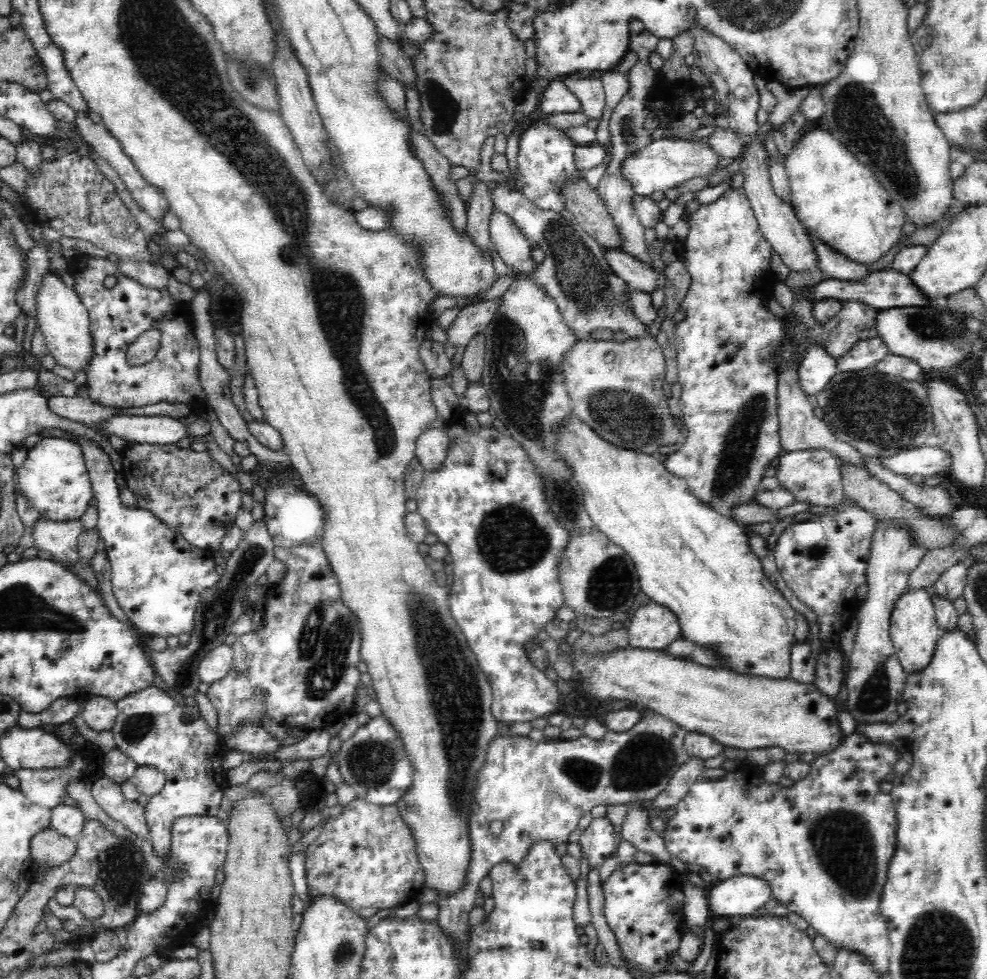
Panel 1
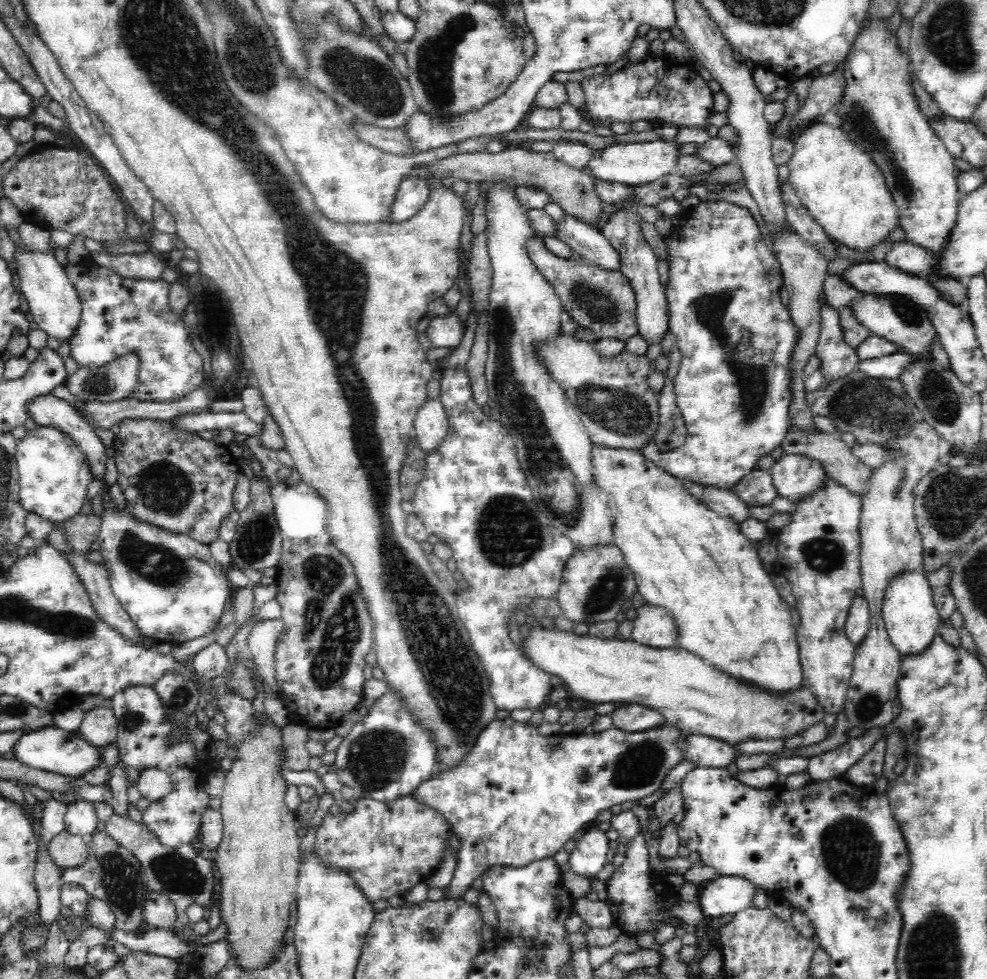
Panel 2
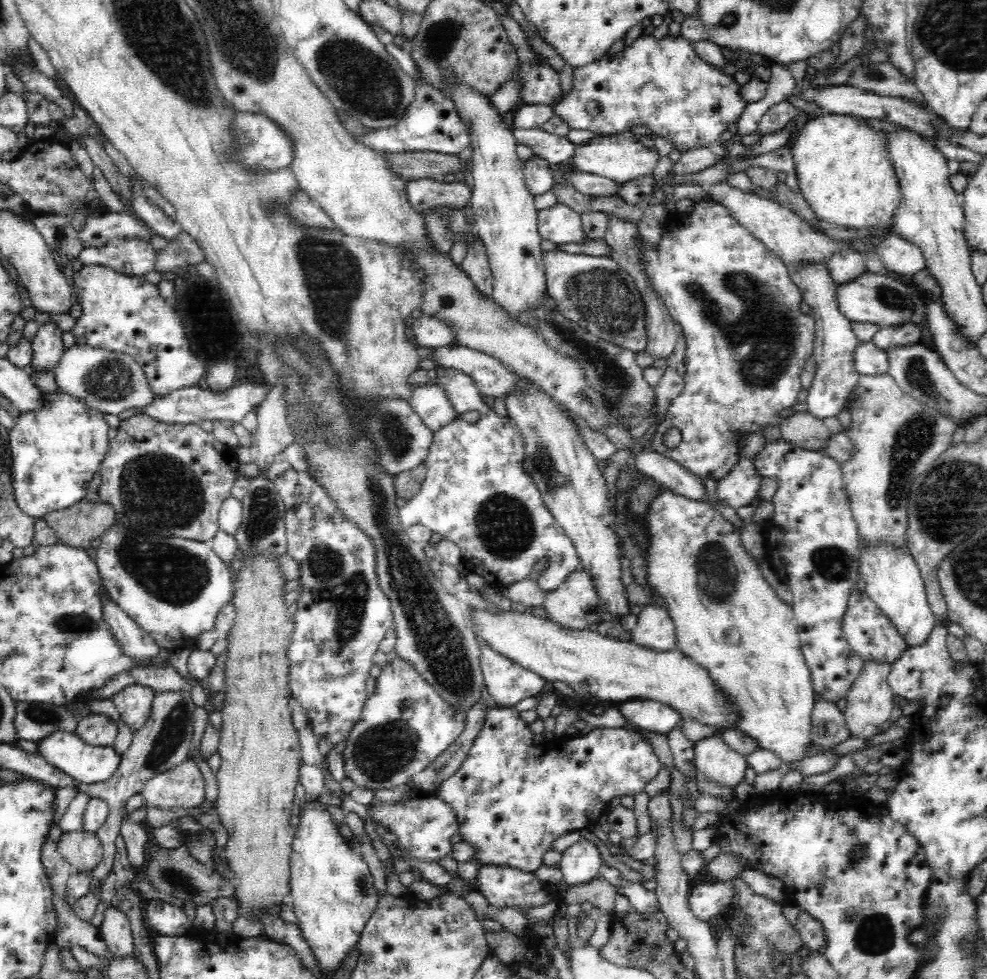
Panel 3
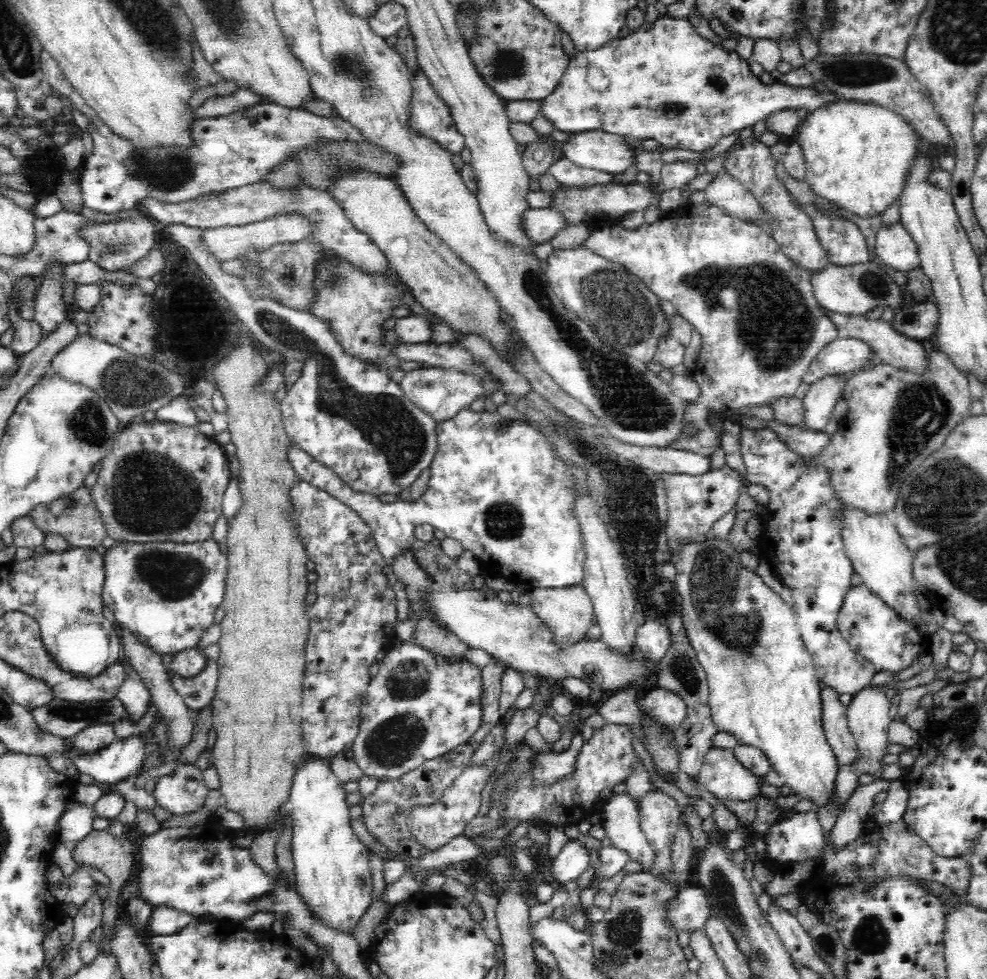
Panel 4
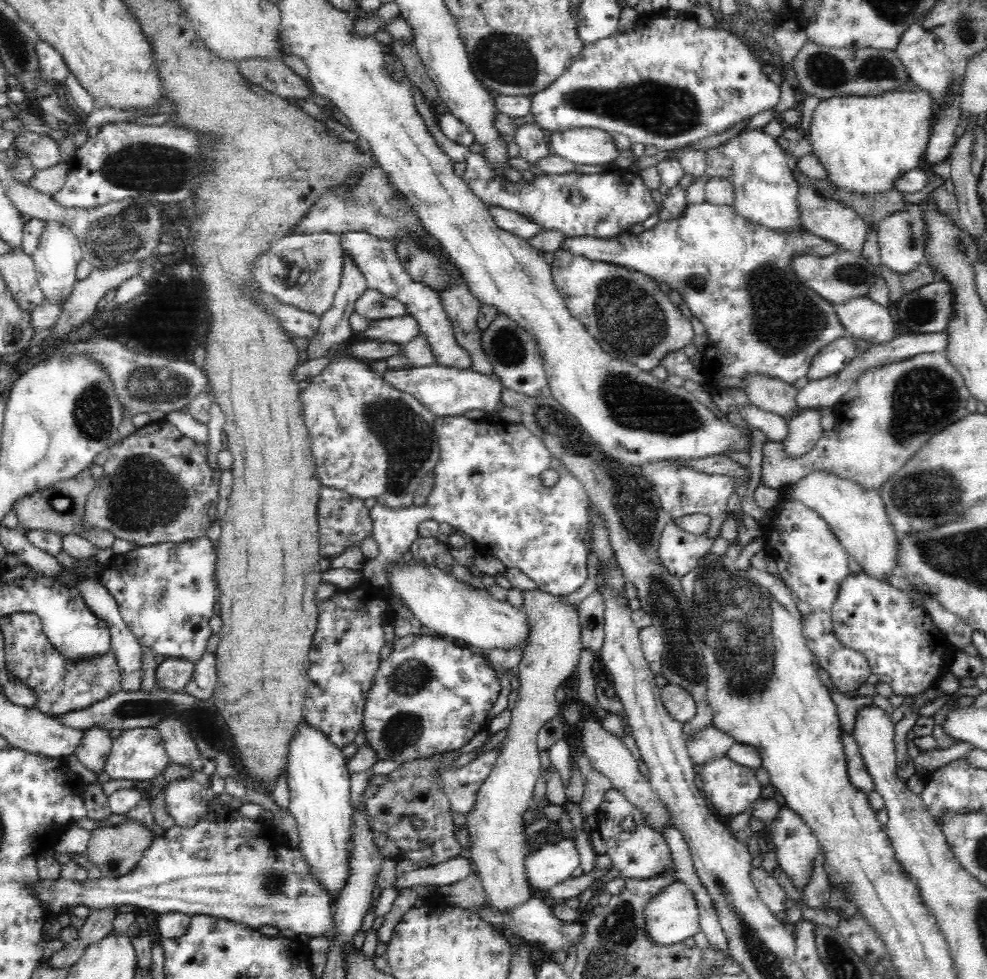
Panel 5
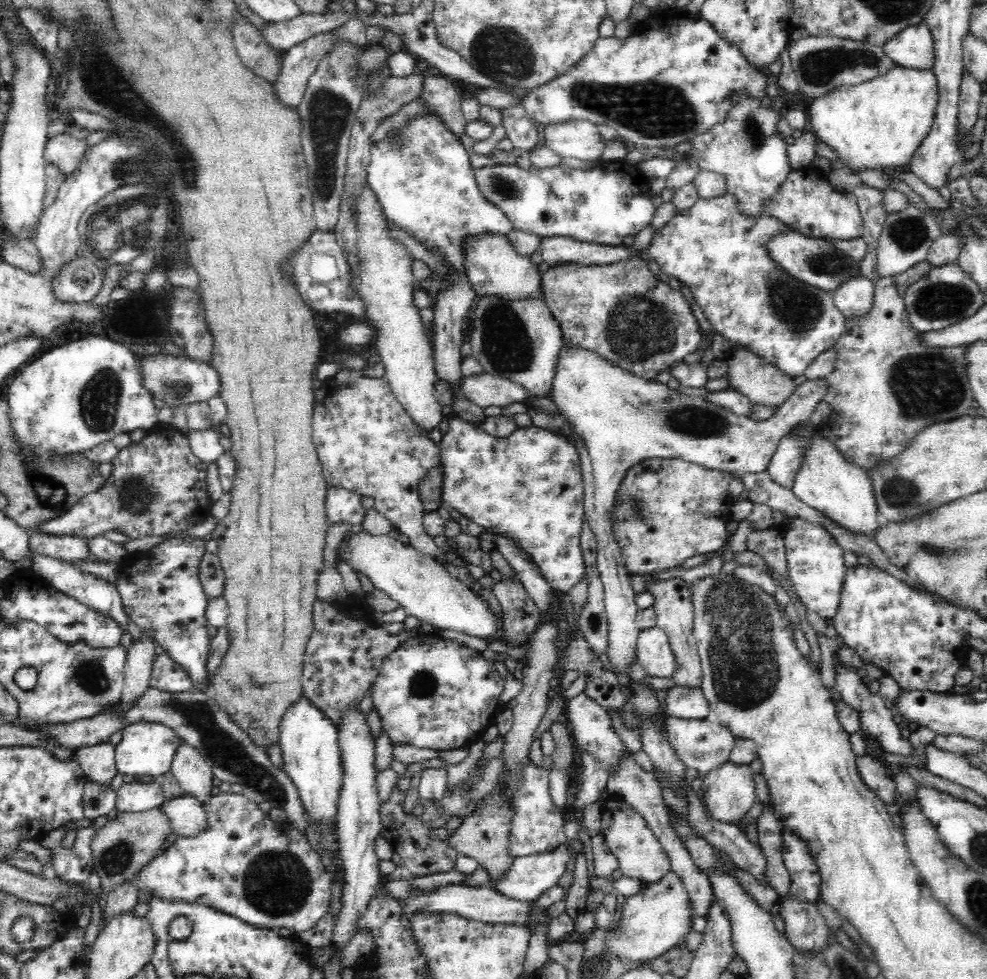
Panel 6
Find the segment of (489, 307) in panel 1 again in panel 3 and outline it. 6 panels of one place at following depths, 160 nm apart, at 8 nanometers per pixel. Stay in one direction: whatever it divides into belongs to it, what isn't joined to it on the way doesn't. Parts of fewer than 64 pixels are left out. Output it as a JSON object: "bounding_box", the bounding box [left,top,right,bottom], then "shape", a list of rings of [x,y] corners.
{"bounding_box":[411,315,455,349],"shape":[[[422,315],[420,320],[411,321],[411,340],[420,349],[442,348],[455,341],[450,327],[438,317]]]}

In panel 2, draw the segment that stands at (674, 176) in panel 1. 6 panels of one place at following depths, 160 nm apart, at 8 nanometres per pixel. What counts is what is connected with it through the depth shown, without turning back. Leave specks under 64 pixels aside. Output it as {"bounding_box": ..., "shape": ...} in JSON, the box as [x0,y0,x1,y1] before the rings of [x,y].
{"bounding_box":[587,141,682,187],"shape":[[[664,141],[613,144],[597,150],[590,158],[587,166],[594,178],[628,186],[639,187],[657,181],[659,178],[676,171],[676,164],[682,155],[678,144]]]}

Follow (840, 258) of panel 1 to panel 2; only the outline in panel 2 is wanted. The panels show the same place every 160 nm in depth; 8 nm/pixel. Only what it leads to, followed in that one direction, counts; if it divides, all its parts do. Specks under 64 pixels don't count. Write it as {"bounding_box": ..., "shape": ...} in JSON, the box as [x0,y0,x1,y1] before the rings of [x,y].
{"bounding_box":[778,179,839,263],"shape":[[[783,179],[779,182],[778,188],[785,206],[787,224],[794,229],[798,237],[810,247],[818,250],[820,255],[824,255],[825,262],[831,263],[839,258],[838,248],[834,245],[834,241],[804,208],[790,182]]]}

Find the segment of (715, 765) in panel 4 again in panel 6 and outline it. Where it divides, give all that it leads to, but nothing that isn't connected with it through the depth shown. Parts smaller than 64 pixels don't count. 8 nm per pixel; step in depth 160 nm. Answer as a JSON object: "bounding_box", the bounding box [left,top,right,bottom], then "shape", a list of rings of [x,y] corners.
{"bounding_box":[697,760,756,824],"shape":[[[730,760],[719,768],[708,772],[706,777],[697,783],[697,787],[711,817],[723,824],[738,824],[739,819],[748,812],[756,801],[754,775],[755,773],[749,765],[736,765]]]}

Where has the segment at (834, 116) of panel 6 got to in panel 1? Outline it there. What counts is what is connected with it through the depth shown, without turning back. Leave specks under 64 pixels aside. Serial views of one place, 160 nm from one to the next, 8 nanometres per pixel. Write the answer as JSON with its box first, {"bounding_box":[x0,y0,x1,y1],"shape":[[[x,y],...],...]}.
{"bounding_box":[784,126,907,266],"shape":[[[822,126],[814,129],[814,132],[807,132],[793,146],[784,165],[790,187],[790,208],[811,239],[828,245],[832,251],[861,266],[867,266],[879,261],[904,237],[902,226],[907,218],[903,208],[893,200],[882,183],[876,180],[874,173],[848,151],[846,146],[828,132],[822,132]]]}

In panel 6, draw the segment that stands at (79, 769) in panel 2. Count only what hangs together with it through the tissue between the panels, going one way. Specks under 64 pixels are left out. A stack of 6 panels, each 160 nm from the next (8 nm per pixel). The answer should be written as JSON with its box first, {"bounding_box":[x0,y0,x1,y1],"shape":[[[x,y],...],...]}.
{"bounding_box":[115,721,180,778],"shape":[[[138,721],[122,729],[122,740],[115,747],[117,774],[161,778],[171,771],[171,762],[179,746],[180,737],[169,726],[162,725],[162,723]]]}

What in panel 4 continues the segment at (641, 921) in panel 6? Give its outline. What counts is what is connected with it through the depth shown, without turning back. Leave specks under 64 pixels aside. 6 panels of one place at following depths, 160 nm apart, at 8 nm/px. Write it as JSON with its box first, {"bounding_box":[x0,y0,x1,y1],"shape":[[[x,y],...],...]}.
{"bounding_box":[666,887,711,931],"shape":[[[686,887],[667,904],[666,913],[676,931],[702,929],[711,914],[706,891],[701,887]]]}

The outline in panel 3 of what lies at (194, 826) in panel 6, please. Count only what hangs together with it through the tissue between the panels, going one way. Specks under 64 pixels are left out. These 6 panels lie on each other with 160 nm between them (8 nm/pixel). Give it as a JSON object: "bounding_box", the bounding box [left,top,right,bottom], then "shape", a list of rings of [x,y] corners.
{"bounding_box":[140,758,205,811],"shape":[[[189,758],[171,770],[148,780],[140,794],[146,806],[159,810],[178,808],[184,811],[198,807],[204,799],[205,780]]]}

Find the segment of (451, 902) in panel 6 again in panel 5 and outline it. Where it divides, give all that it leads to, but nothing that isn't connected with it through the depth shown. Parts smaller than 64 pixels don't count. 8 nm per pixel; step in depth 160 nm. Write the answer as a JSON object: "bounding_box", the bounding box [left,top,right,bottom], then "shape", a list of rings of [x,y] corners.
{"bounding_box":[476,897,583,957],"shape":[[[532,897],[525,903],[514,906],[509,913],[500,913],[498,909],[494,909],[494,906],[492,908],[482,906],[476,913],[478,917],[481,917],[482,921],[486,921],[498,930],[515,933],[525,939],[530,945],[540,944],[546,952],[552,952],[552,954],[562,950],[565,952],[566,957],[570,949],[576,947],[581,941],[583,935],[582,922],[569,923],[556,918],[550,906],[538,898]]]}

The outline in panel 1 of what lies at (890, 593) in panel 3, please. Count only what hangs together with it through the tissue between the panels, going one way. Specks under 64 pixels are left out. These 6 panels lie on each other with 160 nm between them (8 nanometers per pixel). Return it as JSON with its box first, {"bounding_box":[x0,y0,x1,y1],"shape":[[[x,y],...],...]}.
{"bounding_box":[889,589,944,675],"shape":[[[924,589],[906,590],[895,602],[889,631],[898,662],[907,675],[921,671],[933,659],[938,639],[944,634],[938,626],[935,611],[936,604],[932,602],[930,592]]]}

